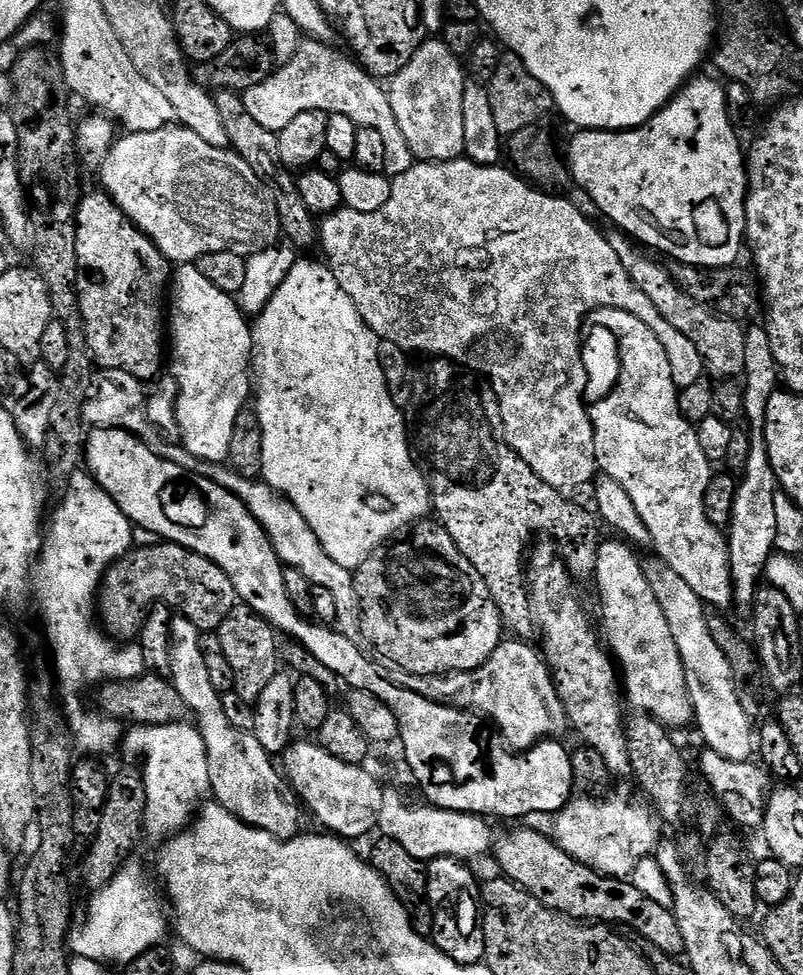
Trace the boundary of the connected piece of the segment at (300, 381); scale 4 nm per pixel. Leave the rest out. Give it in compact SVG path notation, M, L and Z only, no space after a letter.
M304 258L297 259L267 306L255 317L251 330L250 376L254 381L254 400L256 396L254 413L261 424L263 483L269 484L276 493L299 510L302 518L306 518L310 530L314 530L314 534L318 536L318 542L322 544L326 554L330 554L330 558L334 558L338 566L355 570L360 567L361 562L370 558L374 549L389 543L390 538L395 537L392 536L395 532L400 532L404 527L407 529L423 521L427 517L424 515L432 508L432 492L428 488L428 483L421 478L420 467L414 462L412 448L408 444L408 425L405 413L401 405L399 408L395 404L397 401L394 399L394 393L386 386L386 378L382 374L382 366L378 358L381 341L372 333L370 326L366 326L362 314L358 314L346 290L338 286L338 278L334 278L327 263L315 264L314 261L304 260Z

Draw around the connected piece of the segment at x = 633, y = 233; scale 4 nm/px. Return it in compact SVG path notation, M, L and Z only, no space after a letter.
M703 74L697 75L688 81L659 112L655 112L642 128L629 128L627 130L580 130L576 137L566 144L566 159L572 169L572 178L575 187L581 188L590 199L596 203L596 208L608 220L616 223L619 231L627 234L633 241L641 240L648 248L657 248L668 256L673 256L673 261L682 264L692 264L696 268L731 268L737 263L740 256L740 247L746 244L746 206L748 200L748 166L746 152L740 149L741 133L730 122L728 103L724 93L725 85L719 79L711 80Z

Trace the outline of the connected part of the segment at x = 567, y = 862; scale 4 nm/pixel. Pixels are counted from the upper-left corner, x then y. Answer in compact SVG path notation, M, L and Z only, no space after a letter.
M516 828L513 830L513 832L506 833L505 836L497 835L494 840L494 857L495 856L497 862L500 863L501 870L504 871L501 873L503 873L507 879L519 884L521 888L525 888L525 890L529 892L531 896L538 898L538 902L542 902L542 906L552 908L564 916L570 916L573 920L582 920L585 922L607 922L612 926L621 926L620 924L625 924L626 927L633 928L633 930L641 936L641 941L653 944L654 946L658 946L658 950L662 950L665 954L667 954L667 956L673 958L679 957L681 953L684 952L682 932L678 928L678 922L675 920L675 914L671 908L658 905L657 902L653 901L653 899L648 898L645 896L645 894L642 894L642 891L636 889L635 886L627 879L601 876L600 873L596 872L592 868L587 868L585 864L578 862L570 854L566 854L566 850L562 850L559 844L556 843L555 839L553 839L551 835L543 836L542 833L535 832L535 830L532 828Z

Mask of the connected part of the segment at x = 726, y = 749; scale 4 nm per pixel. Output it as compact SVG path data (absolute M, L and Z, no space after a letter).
M663 562L655 563L649 563L646 568L650 590L654 590L654 598L658 598L662 614L666 614L670 634L674 634L674 646L678 646L678 654L682 658L695 727L700 727L700 736L708 743L705 744L707 751L722 754L722 758L730 758L730 762L752 760L754 720L746 714L746 710L742 710L742 702L738 702L738 690L734 690L730 662L726 662L722 646L718 646L718 642L714 642L714 634L710 634L709 609L704 600L690 590L684 579L674 574L674 570L667 568Z

